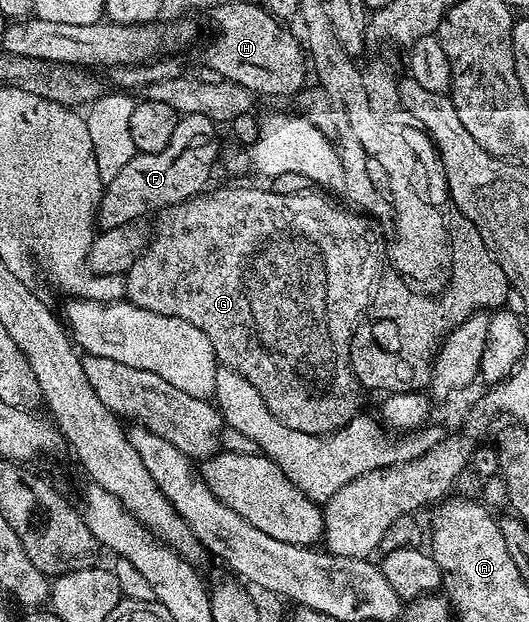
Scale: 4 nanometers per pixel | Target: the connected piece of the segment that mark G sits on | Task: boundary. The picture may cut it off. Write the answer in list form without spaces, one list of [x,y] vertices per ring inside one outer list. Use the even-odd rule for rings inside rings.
[[[221,187],[218,191],[212,191],[183,203],[175,203],[160,212],[157,232],[154,235],[152,232],[141,256],[124,274],[125,299],[139,305],[139,309],[151,309],[151,313],[179,317],[183,321],[191,321],[195,329],[203,329],[203,333],[207,333],[207,341],[211,341],[215,349],[218,364],[230,367],[235,373],[239,373],[239,377],[251,381],[251,385],[255,385],[255,390],[259,392],[259,397],[263,397],[267,409],[271,409],[271,413],[275,413],[275,417],[279,417],[279,421],[283,421],[287,429],[299,429],[299,433],[312,435],[329,435],[345,427],[362,410],[363,388],[349,364],[349,346],[353,340],[353,328],[368,309],[369,302],[381,284],[381,272],[387,263],[382,232],[368,215],[348,206],[345,208],[332,203],[329,200],[332,198],[325,193],[280,195],[272,189],[265,188],[264,191],[261,187]]]

